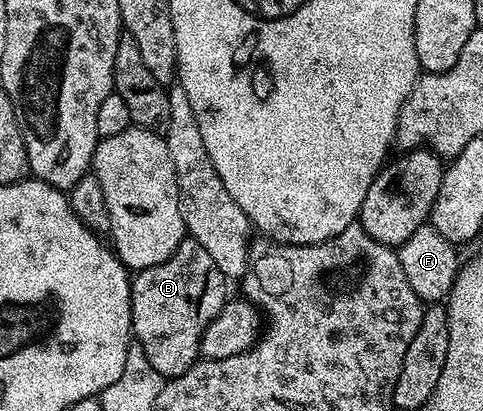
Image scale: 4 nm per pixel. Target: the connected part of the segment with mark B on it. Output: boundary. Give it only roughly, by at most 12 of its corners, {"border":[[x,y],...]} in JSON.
{"border":[[185,238],[131,277],[132,335],[160,376],[198,362],[229,281]]}

